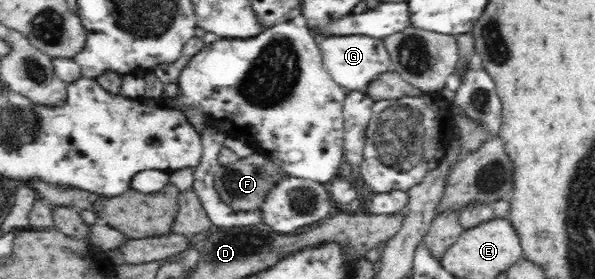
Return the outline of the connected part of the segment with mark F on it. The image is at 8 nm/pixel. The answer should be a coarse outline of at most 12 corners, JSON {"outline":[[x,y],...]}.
{"outline":[[256,151],[220,167],[215,185],[234,210],[262,210],[289,174]]}

